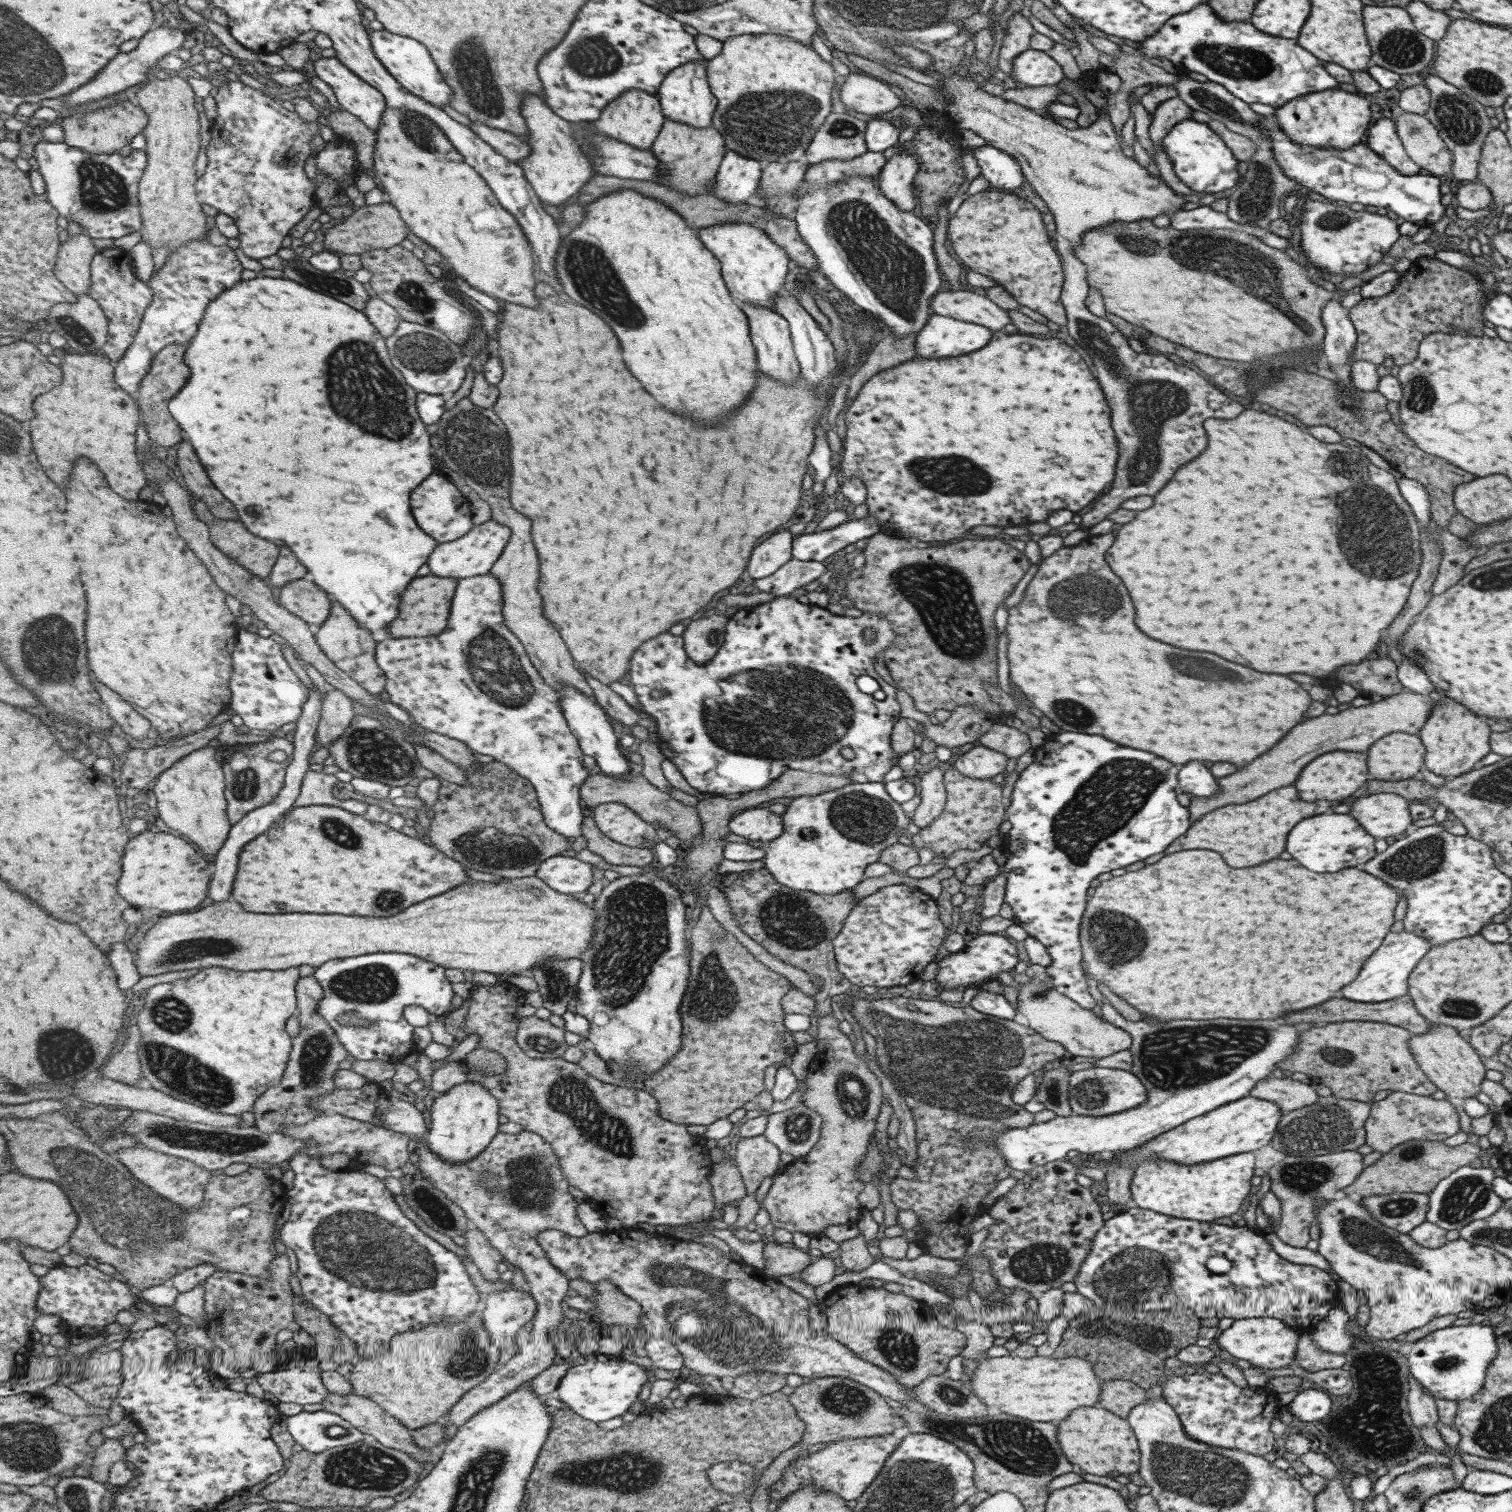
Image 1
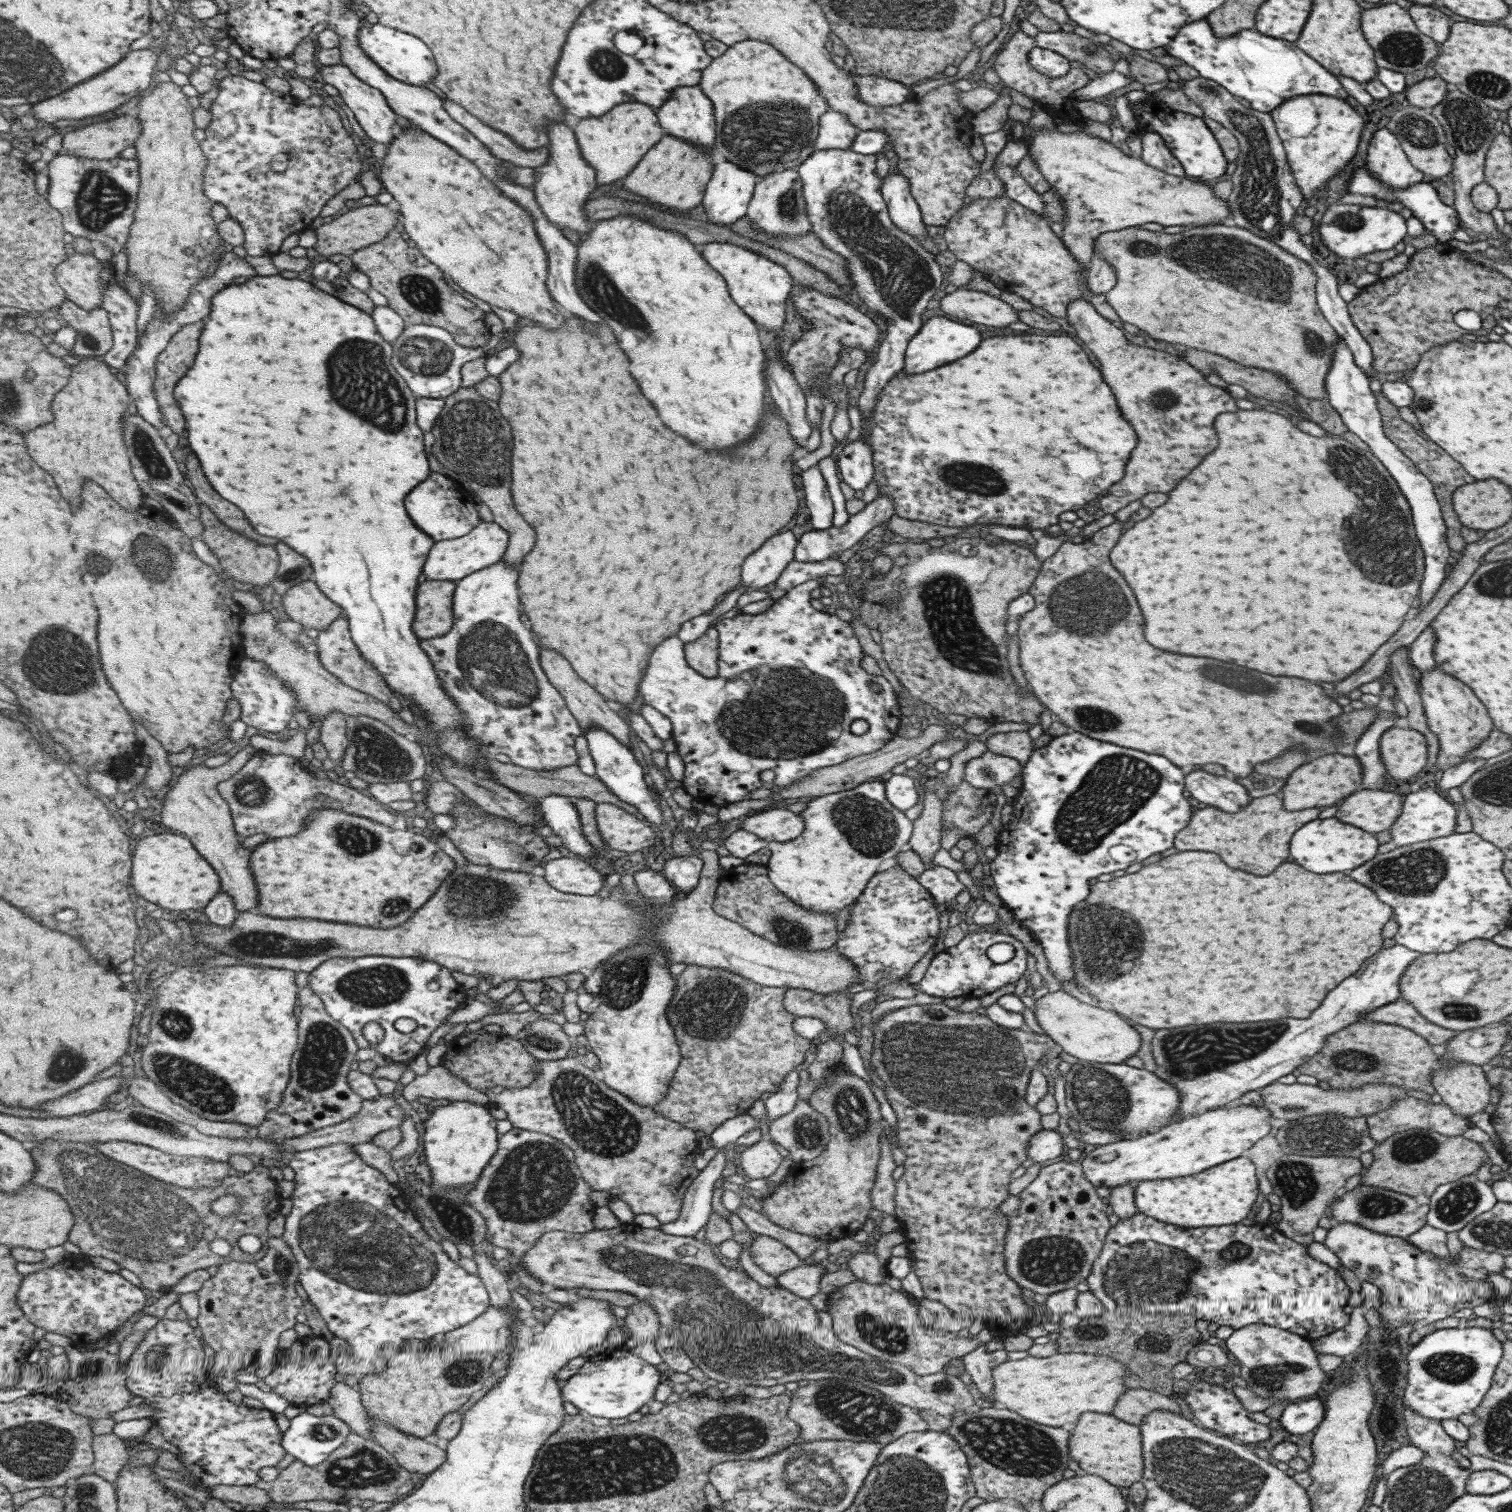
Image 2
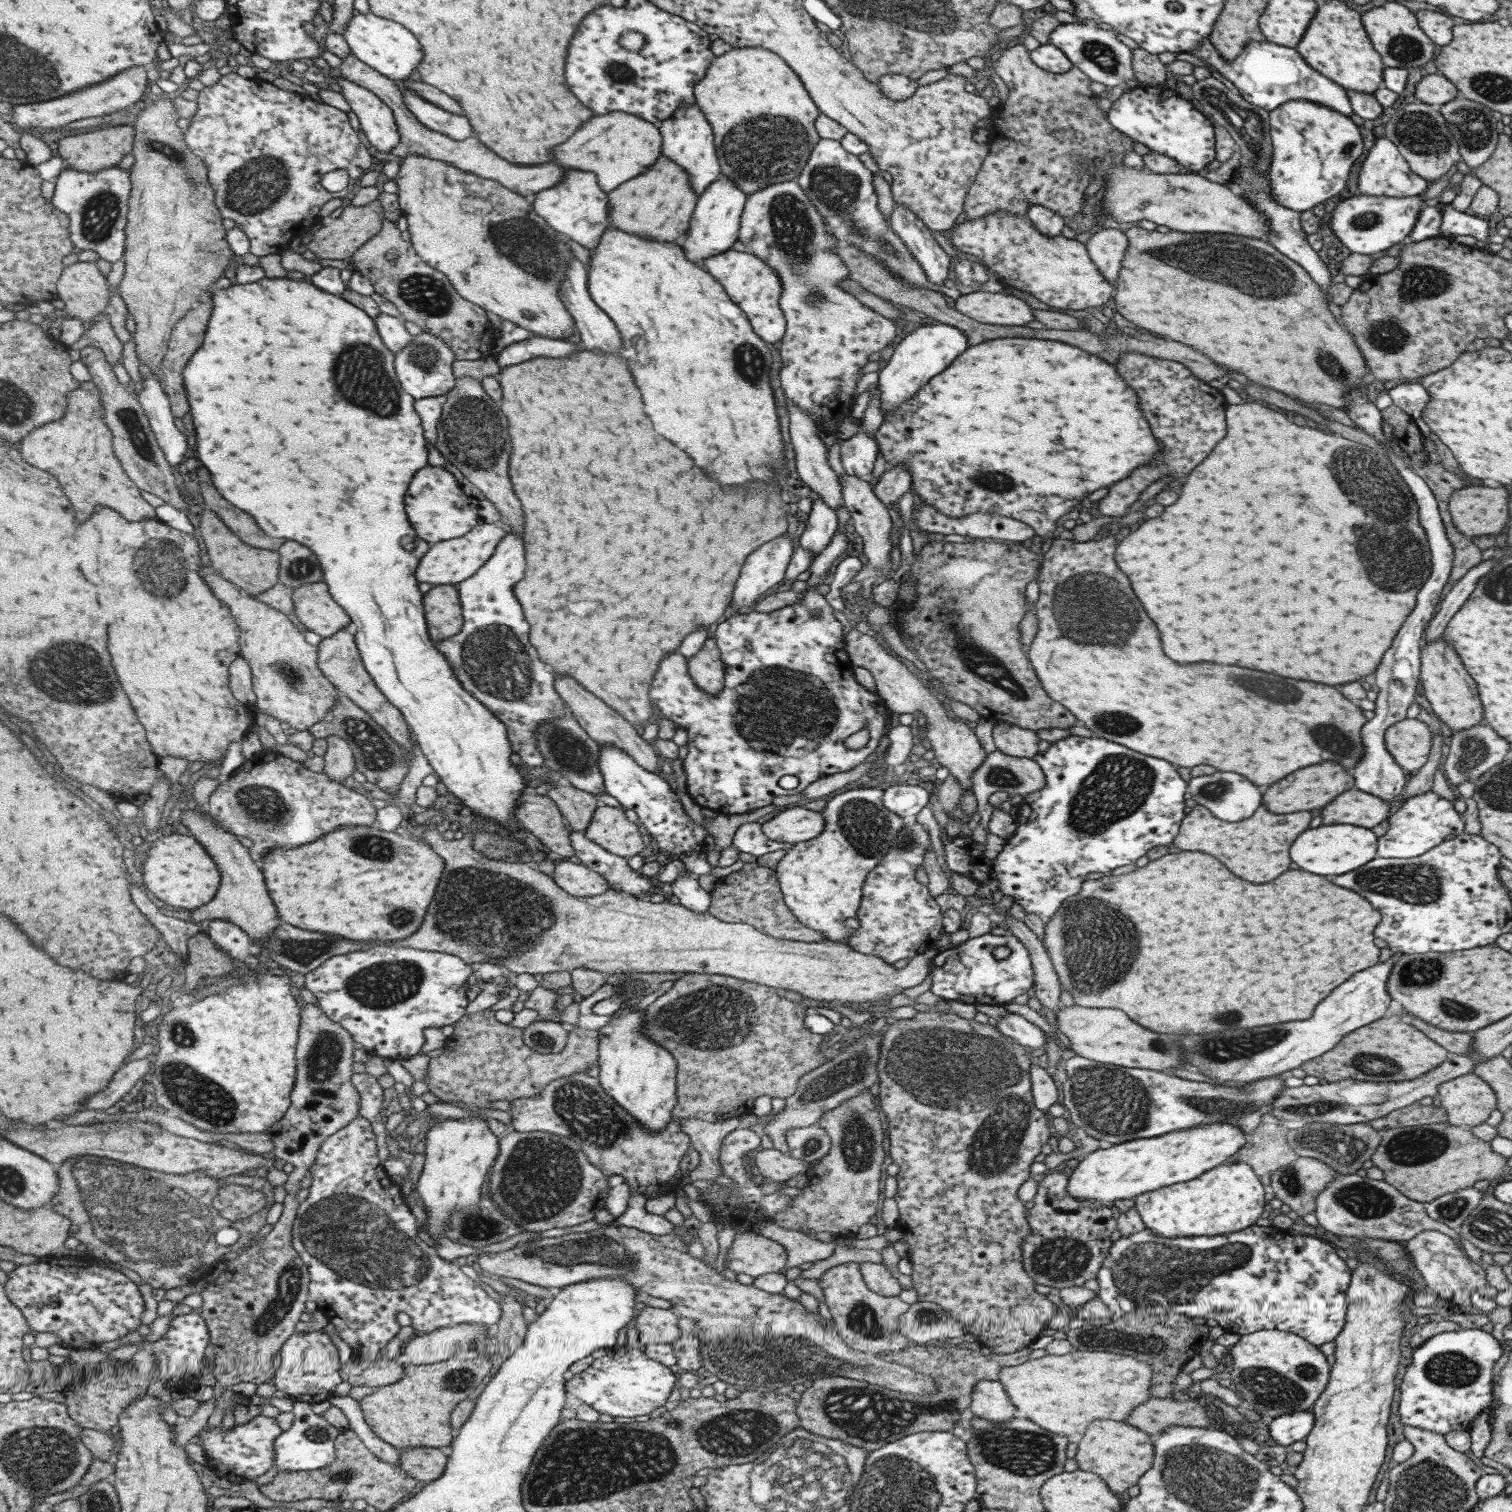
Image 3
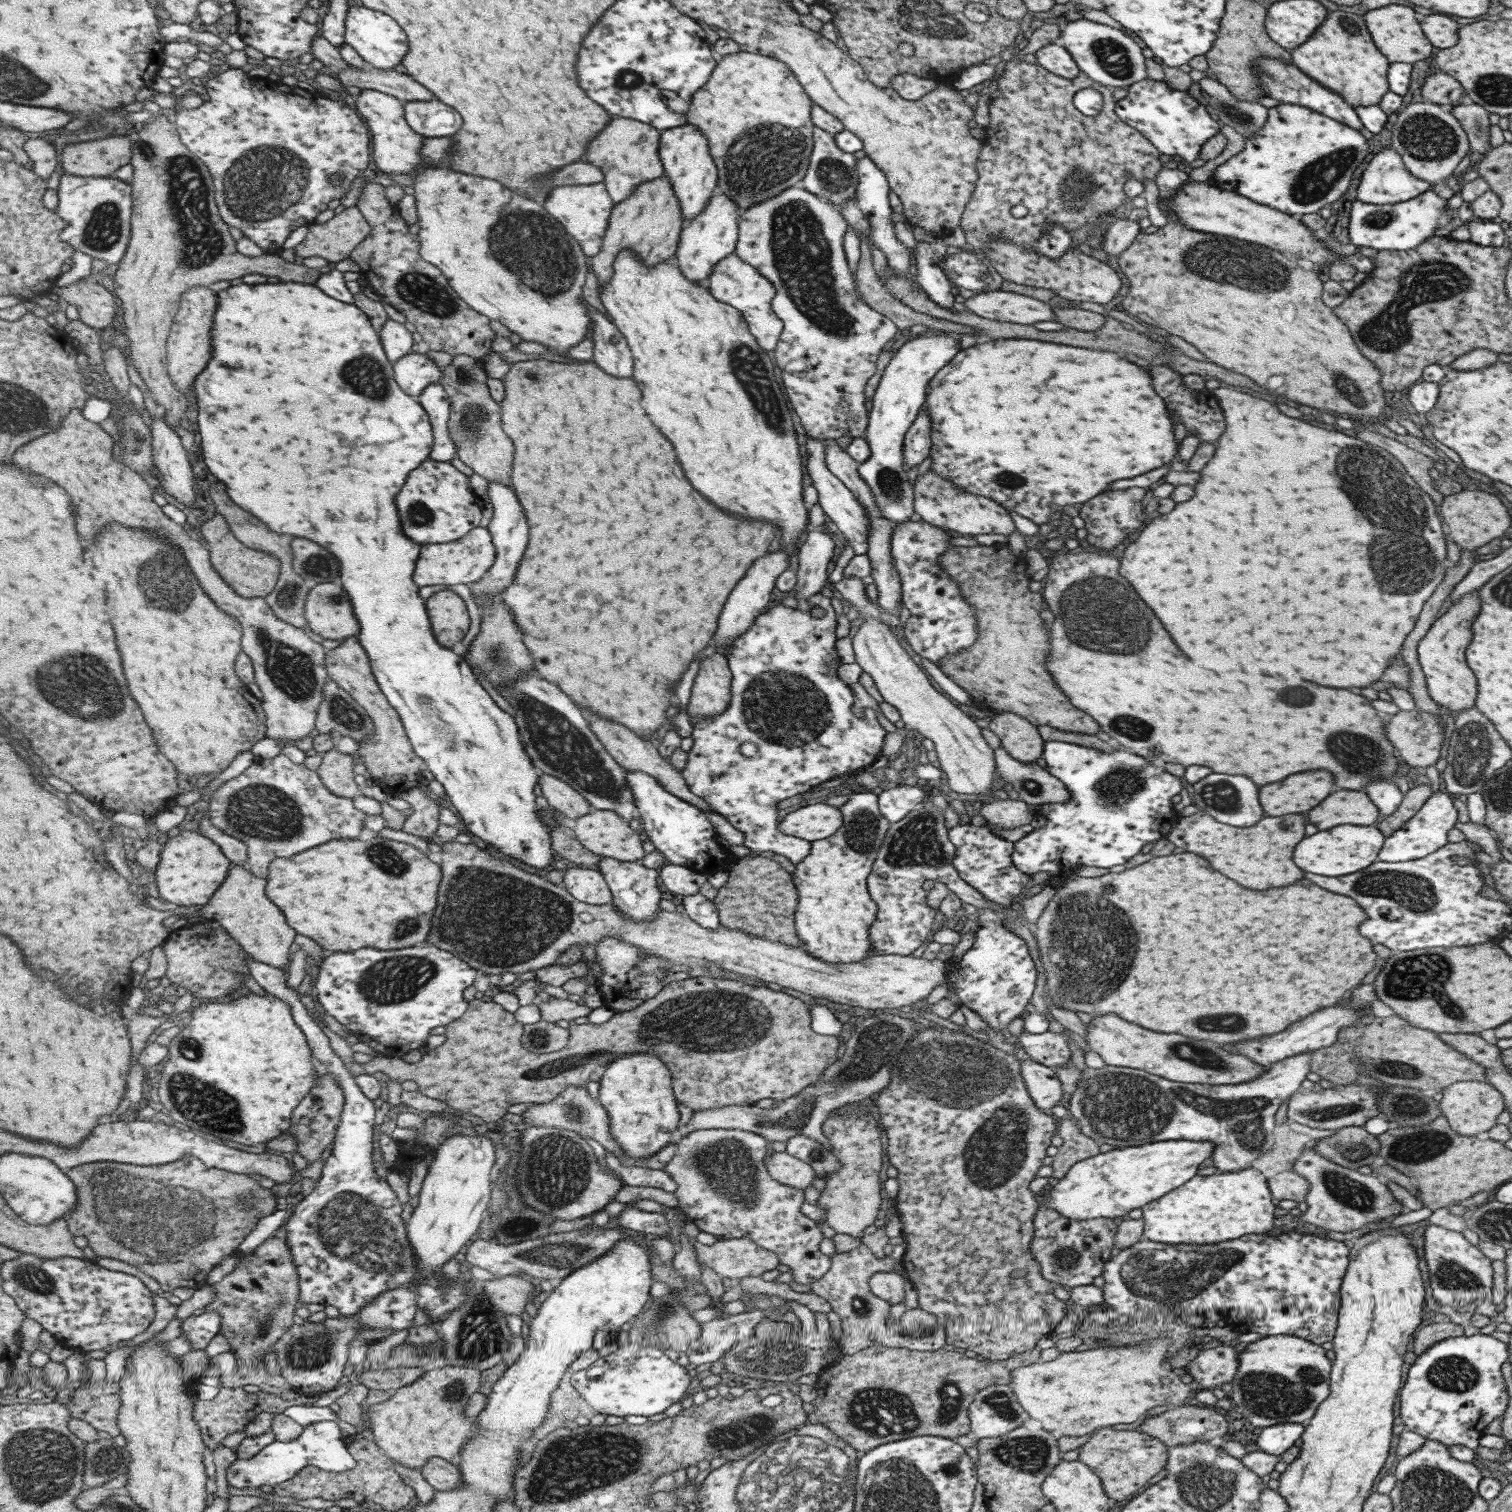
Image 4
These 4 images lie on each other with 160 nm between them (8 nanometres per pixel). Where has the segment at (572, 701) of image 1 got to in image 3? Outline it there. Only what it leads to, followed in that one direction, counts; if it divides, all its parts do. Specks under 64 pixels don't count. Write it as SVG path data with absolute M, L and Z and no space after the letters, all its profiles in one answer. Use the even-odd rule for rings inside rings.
M601 746L602 756L599 766L605 794L619 802L624 809L630 808L638 817L638 822L657 841L656 850L665 850L671 854L680 854L689 850L702 851L702 840L707 831L693 823L689 815L681 808L672 783L658 772L647 772L639 767L625 752L613 746Z

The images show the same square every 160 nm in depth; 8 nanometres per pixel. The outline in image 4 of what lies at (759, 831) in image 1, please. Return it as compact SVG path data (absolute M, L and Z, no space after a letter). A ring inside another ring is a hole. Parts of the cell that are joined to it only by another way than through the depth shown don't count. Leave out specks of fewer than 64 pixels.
M825 803L799 807L779 822L779 833L812 843L835 833L843 824L841 811Z

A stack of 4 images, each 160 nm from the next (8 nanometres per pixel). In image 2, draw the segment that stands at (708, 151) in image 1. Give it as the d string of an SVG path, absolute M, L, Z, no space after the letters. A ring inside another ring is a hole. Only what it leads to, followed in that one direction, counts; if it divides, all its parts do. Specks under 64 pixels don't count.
M663 135L642 157L639 162L631 169L629 175L621 180L621 186L633 195L640 196L640 199L647 200L649 204L663 205L665 211L679 212L688 214L693 208L702 203L702 196L705 185L712 173L712 159L718 159L713 149L711 153L704 153L697 147L674 136Z

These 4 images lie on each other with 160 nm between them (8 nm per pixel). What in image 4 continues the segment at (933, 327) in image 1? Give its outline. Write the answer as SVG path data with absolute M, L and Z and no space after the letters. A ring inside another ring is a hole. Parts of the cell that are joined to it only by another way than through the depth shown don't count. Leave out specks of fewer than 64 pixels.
M928 332L913 340L907 340L892 354L873 393L863 436L870 455L867 460L858 463L857 474L871 489L880 513L894 524L907 521L913 514L913 489L907 481L907 471L902 468L904 434L924 403L930 380L955 356L957 350L958 337L950 334Z

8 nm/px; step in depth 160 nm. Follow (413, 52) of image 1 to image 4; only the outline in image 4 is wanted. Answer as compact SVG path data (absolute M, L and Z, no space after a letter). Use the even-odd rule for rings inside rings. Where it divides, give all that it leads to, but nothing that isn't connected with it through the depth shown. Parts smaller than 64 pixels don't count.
M360 3L351 7L346 20L346 42L349 43L371 65L384 71L390 71L402 64L409 54L410 40L405 30L387 13L367 8Z

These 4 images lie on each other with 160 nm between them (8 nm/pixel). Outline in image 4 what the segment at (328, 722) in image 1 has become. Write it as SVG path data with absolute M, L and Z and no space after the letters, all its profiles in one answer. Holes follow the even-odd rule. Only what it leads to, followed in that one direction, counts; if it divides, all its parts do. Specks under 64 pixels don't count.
M333 749L324 754L317 771L331 792L352 799L361 794L361 787L355 782L355 763L354 755Z

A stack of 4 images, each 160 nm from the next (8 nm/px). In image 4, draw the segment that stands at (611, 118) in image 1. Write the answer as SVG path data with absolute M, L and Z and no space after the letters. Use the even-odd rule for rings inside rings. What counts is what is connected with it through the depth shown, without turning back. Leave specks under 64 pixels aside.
M613 116L615 120L609 120L611 124L607 124L607 128L603 132L599 132L599 136L595 136L595 144L591 144L591 152L587 152L585 163L596 166L603 173L602 183L605 185L607 192L610 193L610 200L617 204L621 200L629 199L630 192L641 183L657 179L663 174L663 167L658 155L658 142L660 131L648 124Z

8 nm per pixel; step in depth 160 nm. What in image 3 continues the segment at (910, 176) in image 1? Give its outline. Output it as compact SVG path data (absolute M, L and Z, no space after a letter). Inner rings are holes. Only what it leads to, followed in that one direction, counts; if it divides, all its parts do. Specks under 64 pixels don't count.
M895 204L889 214L888 226L909 249L927 280L937 286L943 284L949 273L949 257L933 239L931 231L923 226L923 222L903 205Z

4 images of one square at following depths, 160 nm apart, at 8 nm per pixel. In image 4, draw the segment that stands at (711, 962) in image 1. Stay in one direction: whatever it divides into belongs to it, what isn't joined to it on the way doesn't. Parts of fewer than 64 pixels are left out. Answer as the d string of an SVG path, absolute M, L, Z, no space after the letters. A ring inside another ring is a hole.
M710 976L689 977L663 985L655 996L631 1010L613 1013L601 1024L574 1023L568 1026L567 1046L563 1050L537 1054L525 1048L521 1040L524 1025L515 1020L512 1012L493 1000L484 1002L474 998L469 1001L465 1014L459 1020L444 1026L445 1041L440 1046L427 1050L421 1063L408 1063L402 1057L379 1054L371 1062L362 1064L354 1062L353 1051L344 1038L330 1031L317 1017L313 1016L313 1019L329 1038L331 1050L343 1060L352 1076L383 1072L401 1084L405 1080L413 1080L422 1094L494 1124L507 1114L509 1106L527 1102L550 1103L567 1087L585 1087L589 1074L597 1066L605 1067L613 1059L631 1053L651 1053L659 1057L670 1072L676 1102L692 1110L729 1105L745 1107L761 1098L773 1098L779 1103L814 1083L821 1071L837 1060L836 1037L815 1034L810 1027L810 1011L809 1006L800 999L768 987L756 987L741 981Z

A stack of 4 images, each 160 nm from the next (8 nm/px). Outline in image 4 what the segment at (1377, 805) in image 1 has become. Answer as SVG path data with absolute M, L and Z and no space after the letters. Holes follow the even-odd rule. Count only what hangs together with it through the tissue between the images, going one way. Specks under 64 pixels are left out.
M1349 790L1329 794L1307 814L1307 822L1315 824L1317 830L1327 830L1337 824L1373 824L1379 816L1377 807L1369 802L1363 792Z

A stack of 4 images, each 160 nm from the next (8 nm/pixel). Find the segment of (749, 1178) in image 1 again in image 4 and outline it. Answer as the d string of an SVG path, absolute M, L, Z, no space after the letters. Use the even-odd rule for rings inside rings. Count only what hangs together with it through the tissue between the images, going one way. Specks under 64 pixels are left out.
M785 1151L768 1155L766 1168L769 1177L775 1182L802 1191L811 1186L811 1181L817 1177L809 1165Z

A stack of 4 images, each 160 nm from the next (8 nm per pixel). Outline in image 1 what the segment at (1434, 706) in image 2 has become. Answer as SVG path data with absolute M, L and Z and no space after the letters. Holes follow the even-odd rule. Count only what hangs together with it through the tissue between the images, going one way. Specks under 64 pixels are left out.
M1431 692L1435 707L1429 709L1429 717L1418 732L1421 745L1425 748L1424 765L1429 772L1446 779L1469 772L1483 756L1490 752L1488 746L1489 721L1471 713L1457 701L1449 700L1441 693Z

